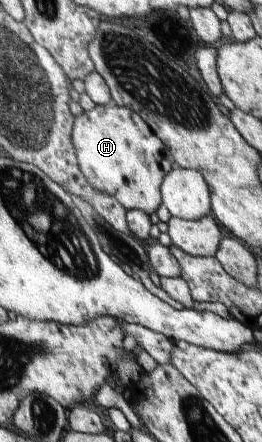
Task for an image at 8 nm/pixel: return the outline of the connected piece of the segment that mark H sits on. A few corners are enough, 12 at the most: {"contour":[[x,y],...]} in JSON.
{"contour":[[96,105],[72,129],[80,168],[151,215],[174,155],[140,114]]}

